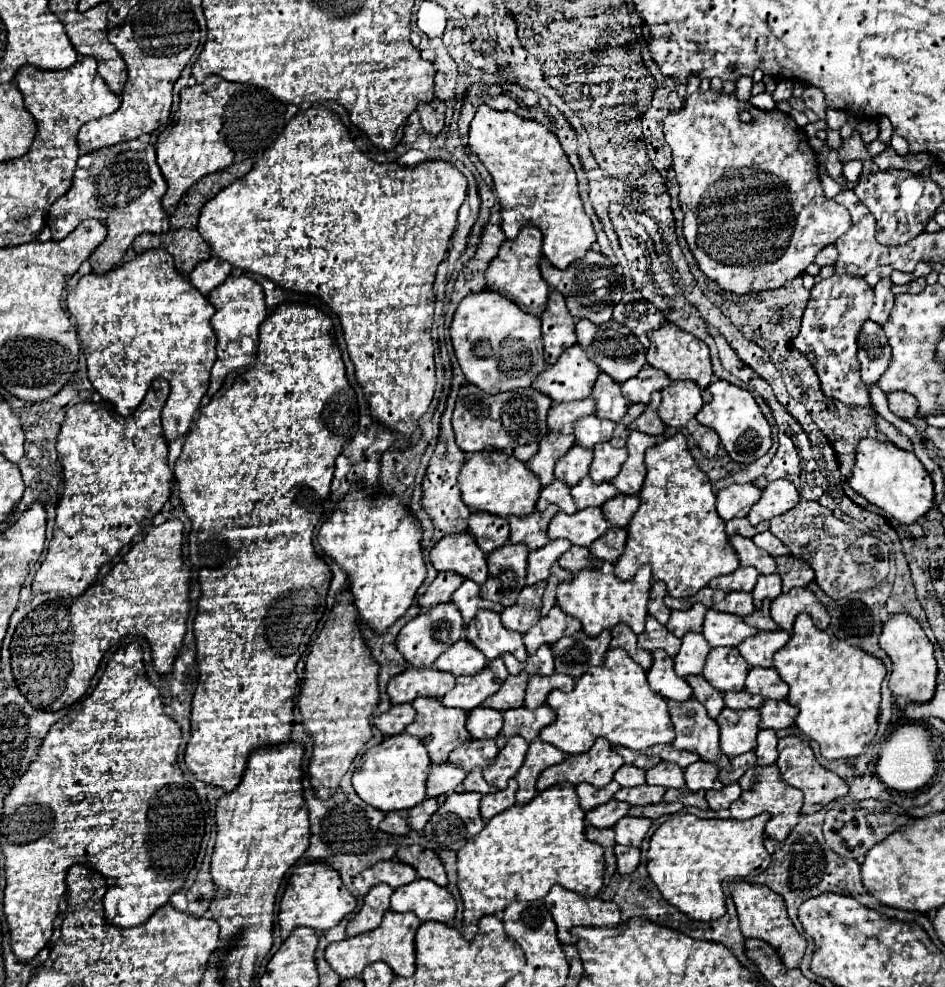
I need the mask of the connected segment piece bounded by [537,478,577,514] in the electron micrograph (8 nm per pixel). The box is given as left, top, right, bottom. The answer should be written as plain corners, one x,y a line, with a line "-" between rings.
555,478
549,486
545,486
541,490
541,496
537,500
537,510
545,510
551,502
555,502
567,514
575,514
577,512
575,500
569,494
569,486
563,480
559,480
559,478

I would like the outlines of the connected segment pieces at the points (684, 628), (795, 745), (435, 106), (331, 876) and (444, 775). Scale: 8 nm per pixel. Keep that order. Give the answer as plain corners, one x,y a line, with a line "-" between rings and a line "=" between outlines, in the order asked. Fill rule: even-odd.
693,604
689,610
673,610
671,618
665,626
677,638
683,638
683,634
687,634
687,632
701,632
705,612
707,612
707,608
703,604
=
785,736
779,740
779,758
777,758
777,768
781,772
781,780
793,788
799,788
803,794
805,794
805,802
803,802
803,808
801,808
801,814
807,816
807,814
813,814
817,810
821,810
827,802
831,800
837,800
841,796
845,796
849,792
849,786
843,778
839,778
835,772
831,770
825,770
813,756
811,748
809,748
809,742
797,738
797,736
=
433,100
429,104
421,104
417,106
417,112
419,112
419,118
421,118
421,126
425,128
425,132
429,134
439,134
445,126
443,118
445,118
445,104
441,100
=
309,864
299,866
293,870
287,888
279,902
279,926
281,926
281,938
285,940
293,928
307,926
313,930
329,930
337,926
347,914
351,914
357,906
357,900
353,894
341,884
341,878
337,872
323,864
=
449,760
441,764
431,764
429,778
427,778
427,796
441,796
451,794
465,778
463,768
451,764

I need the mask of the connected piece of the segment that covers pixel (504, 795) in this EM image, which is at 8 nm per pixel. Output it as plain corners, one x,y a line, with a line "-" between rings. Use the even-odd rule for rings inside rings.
511,778
505,790
485,794
485,796
481,798
481,816
483,816
485,820
489,820
489,818
493,818
495,814
499,814
499,812
511,808
511,806
515,804
515,792
517,792
517,782
515,782
515,778

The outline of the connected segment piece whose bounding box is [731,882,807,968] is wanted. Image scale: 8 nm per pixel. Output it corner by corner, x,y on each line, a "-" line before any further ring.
737,882
733,886
731,896
733,896
735,908
739,914
739,928
741,928
743,936
765,940
767,944
771,944
779,952
779,956
787,968
797,968
805,956
807,940
795,930
791,920
787,918
783,898
777,892
765,888
763,884
747,884
747,882

